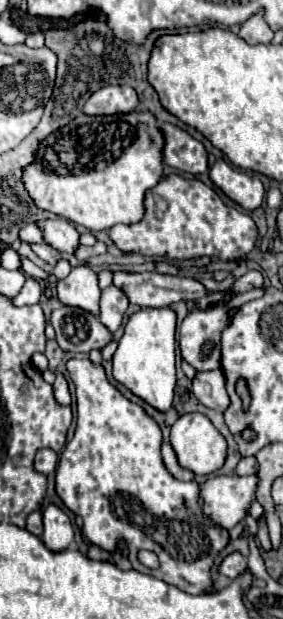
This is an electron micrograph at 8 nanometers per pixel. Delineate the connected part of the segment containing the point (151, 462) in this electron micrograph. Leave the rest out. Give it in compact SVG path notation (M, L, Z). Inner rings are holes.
M68 360L68 372L76 384L78 402L78 422L74 438L64 446L60 462L56 468L56 492L62 502L76 514L82 516L82 536L88 544L100 546L104 550L114 550L116 540L124 538L130 548L130 562L134 570L164 580L182 592L204 594L212 588L210 568L216 554L228 544L228 530L220 530L210 520L206 524L204 514L198 506L198 484L176 480L164 466L160 456L162 432L158 422L146 414L146 410L128 398L124 398L110 382L102 364L92 364L86 360ZM140 550L152 550L160 558L158 570L148 570L138 562Z

